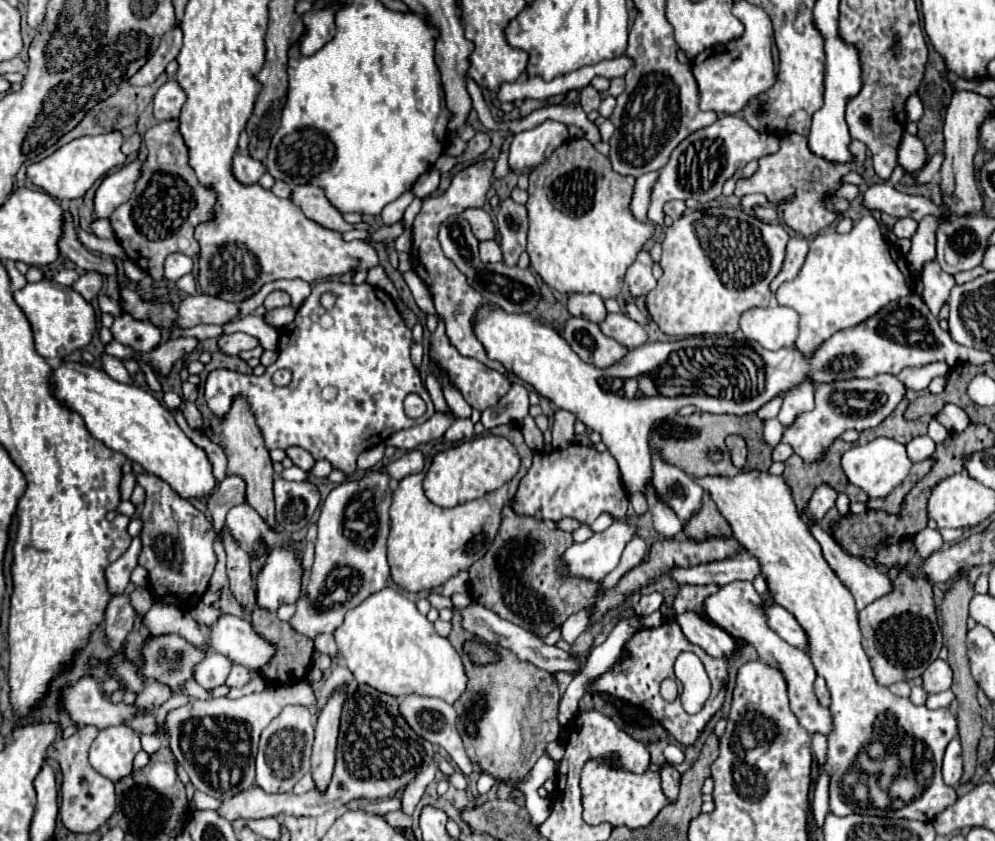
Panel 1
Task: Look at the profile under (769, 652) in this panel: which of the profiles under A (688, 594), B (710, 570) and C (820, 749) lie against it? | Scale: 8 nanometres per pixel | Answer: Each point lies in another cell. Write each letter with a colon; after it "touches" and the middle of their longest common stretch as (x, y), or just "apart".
A: touches (707, 598)
B: touches (734, 581)
C: touches (819, 733)

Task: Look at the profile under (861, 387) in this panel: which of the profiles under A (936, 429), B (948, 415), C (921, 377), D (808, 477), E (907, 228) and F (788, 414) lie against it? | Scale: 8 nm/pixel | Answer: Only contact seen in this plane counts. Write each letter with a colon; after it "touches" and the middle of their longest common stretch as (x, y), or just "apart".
A: apart
B: apart
C: touches (901, 381)
D: touches (818, 457)
E: apart
F: touches (806, 411)

